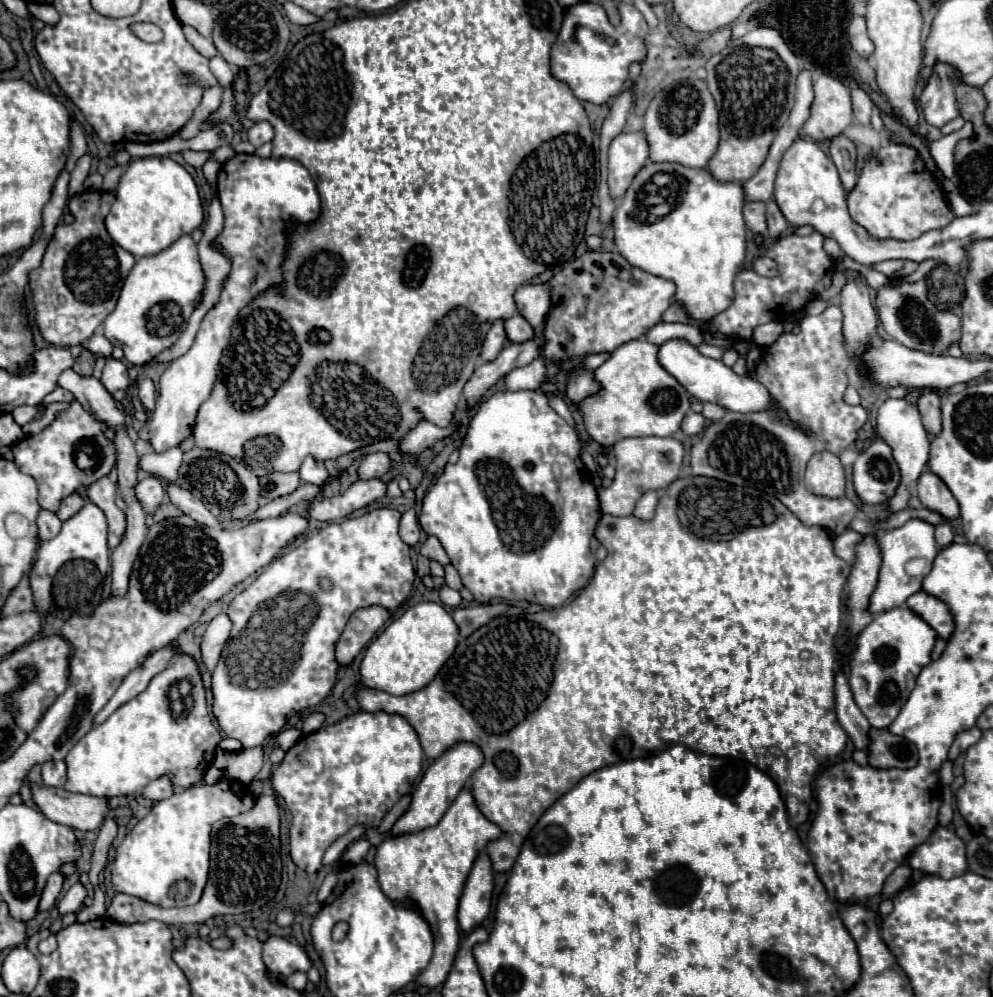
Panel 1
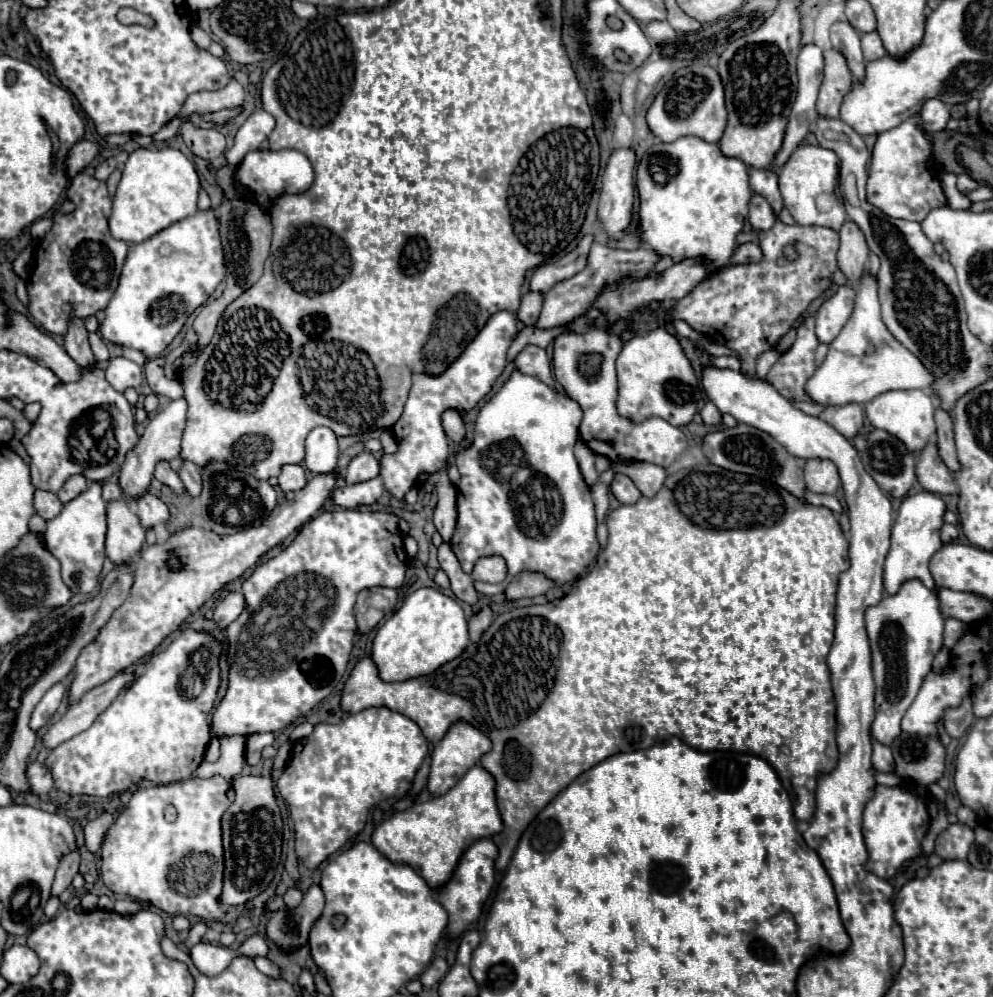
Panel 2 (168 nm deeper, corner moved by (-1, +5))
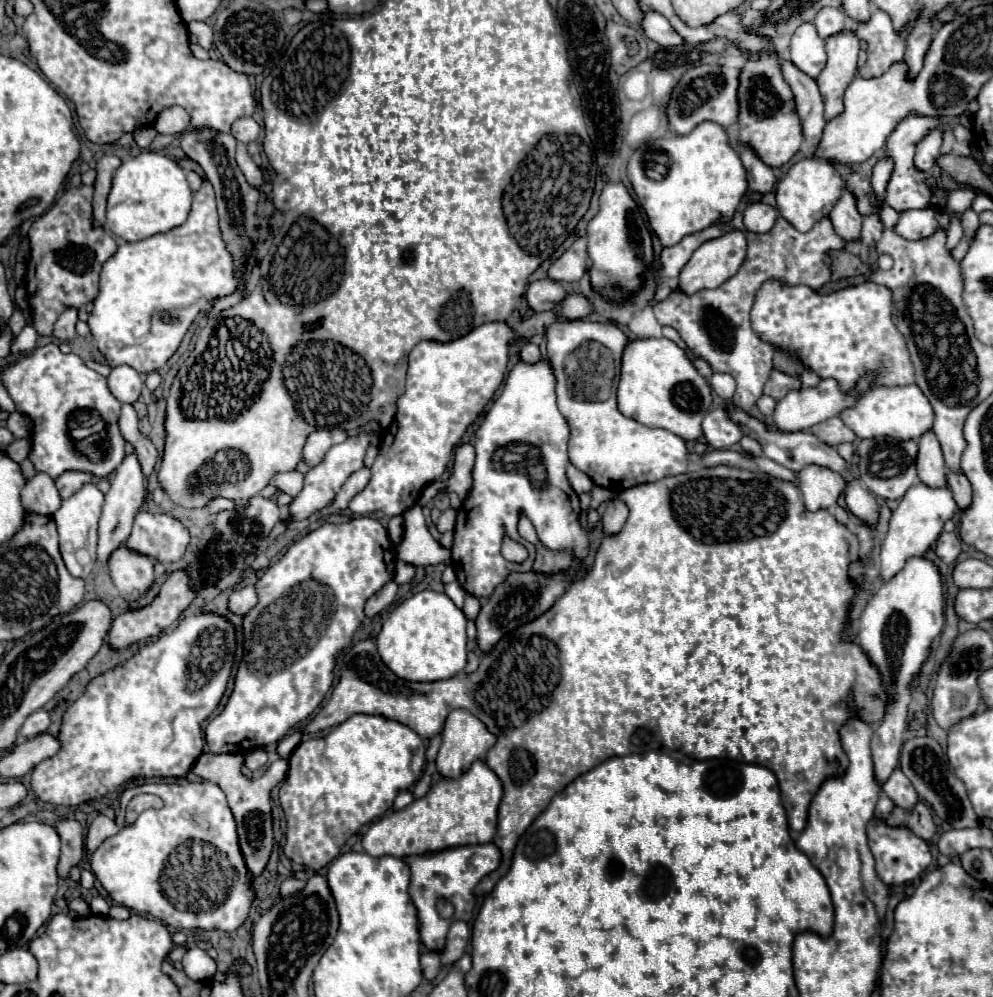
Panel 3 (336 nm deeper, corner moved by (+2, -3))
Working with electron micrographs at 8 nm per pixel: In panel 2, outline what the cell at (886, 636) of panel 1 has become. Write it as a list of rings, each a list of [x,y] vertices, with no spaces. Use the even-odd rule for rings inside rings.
[[[909,579],[895,595],[885,593],[875,607],[867,607],[865,627],[871,643],[873,679],[877,685],[873,739],[883,745],[891,745],[901,733],[905,711],[931,671],[933,657],[943,647],[943,615],[937,597],[919,579]]]

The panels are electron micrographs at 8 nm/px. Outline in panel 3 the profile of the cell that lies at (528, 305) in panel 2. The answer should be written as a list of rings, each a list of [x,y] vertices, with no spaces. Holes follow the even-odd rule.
[[[540,279],[540,281],[530,283],[530,287],[526,291],[526,301],[534,313],[542,313],[542,311],[550,311],[550,309],[558,307],[560,301],[564,299],[564,295],[566,295],[566,291],[560,283],[552,281],[552,279]]]

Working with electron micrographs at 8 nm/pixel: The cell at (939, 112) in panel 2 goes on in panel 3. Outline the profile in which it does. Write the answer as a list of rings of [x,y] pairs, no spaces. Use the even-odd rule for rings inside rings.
[[[934,127],[930,129],[928,135],[922,137],[922,141],[916,145],[916,157],[914,163],[920,171],[928,173],[932,169],[932,165],[936,163],[938,155],[940,155],[940,147],[944,141],[944,129],[942,127]]]

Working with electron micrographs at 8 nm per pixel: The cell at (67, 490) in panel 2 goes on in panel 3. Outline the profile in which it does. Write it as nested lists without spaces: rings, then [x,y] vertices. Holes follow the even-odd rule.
[[[66,471],[64,475],[60,475],[60,479],[56,479],[56,489],[58,489],[58,493],[60,493],[62,499],[68,499],[70,495],[74,495],[76,491],[80,491],[90,481],[92,481],[92,475],[88,475],[88,473]]]

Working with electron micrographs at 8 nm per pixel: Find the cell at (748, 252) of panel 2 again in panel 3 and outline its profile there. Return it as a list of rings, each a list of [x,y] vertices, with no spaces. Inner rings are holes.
[[[730,231],[722,237],[710,239],[704,245],[700,245],[694,251],[694,255],[690,257],[690,261],[682,267],[682,271],[678,275],[676,291],[684,293],[684,295],[694,295],[702,289],[716,289],[724,281],[728,281],[732,275],[736,275],[736,271],[742,267],[744,259],[746,259],[746,237],[744,237],[744,233]]]

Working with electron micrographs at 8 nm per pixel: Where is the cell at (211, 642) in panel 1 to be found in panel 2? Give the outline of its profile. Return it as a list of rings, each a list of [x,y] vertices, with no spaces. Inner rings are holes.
[[[231,591],[231,593],[227,593],[227,595],[219,601],[219,605],[215,607],[213,619],[215,619],[221,627],[227,627],[229,623],[233,623],[233,621],[241,615],[243,607],[245,607],[243,593],[239,593],[239,591]]]

